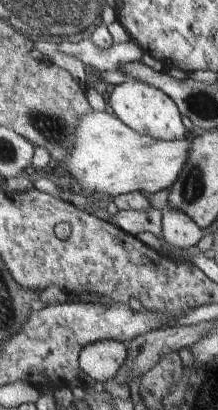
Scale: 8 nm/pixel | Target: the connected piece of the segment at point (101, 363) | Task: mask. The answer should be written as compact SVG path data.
M99 340L81 350L79 366L95 381L105 382L118 374L127 354L128 345L122 341Z

